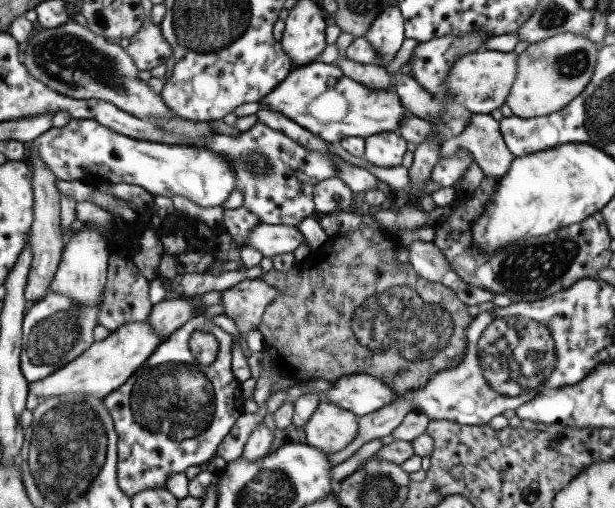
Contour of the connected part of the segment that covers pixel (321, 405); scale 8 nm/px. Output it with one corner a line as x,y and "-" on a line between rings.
319,402
303,430
308,446
330,455
356,438
357,416
332,403

